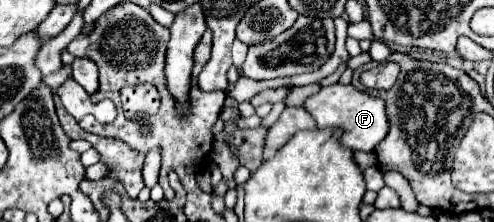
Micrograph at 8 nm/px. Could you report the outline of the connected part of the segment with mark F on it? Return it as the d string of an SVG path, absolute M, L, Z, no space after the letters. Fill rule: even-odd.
M333 84L323 86L315 96L309 96L305 100L305 110L315 118L317 128L343 128L341 144L345 144L351 150L363 150L371 152L389 132L389 120L385 114L385 102L377 96L371 96L367 92L361 92L353 88L351 84Z

